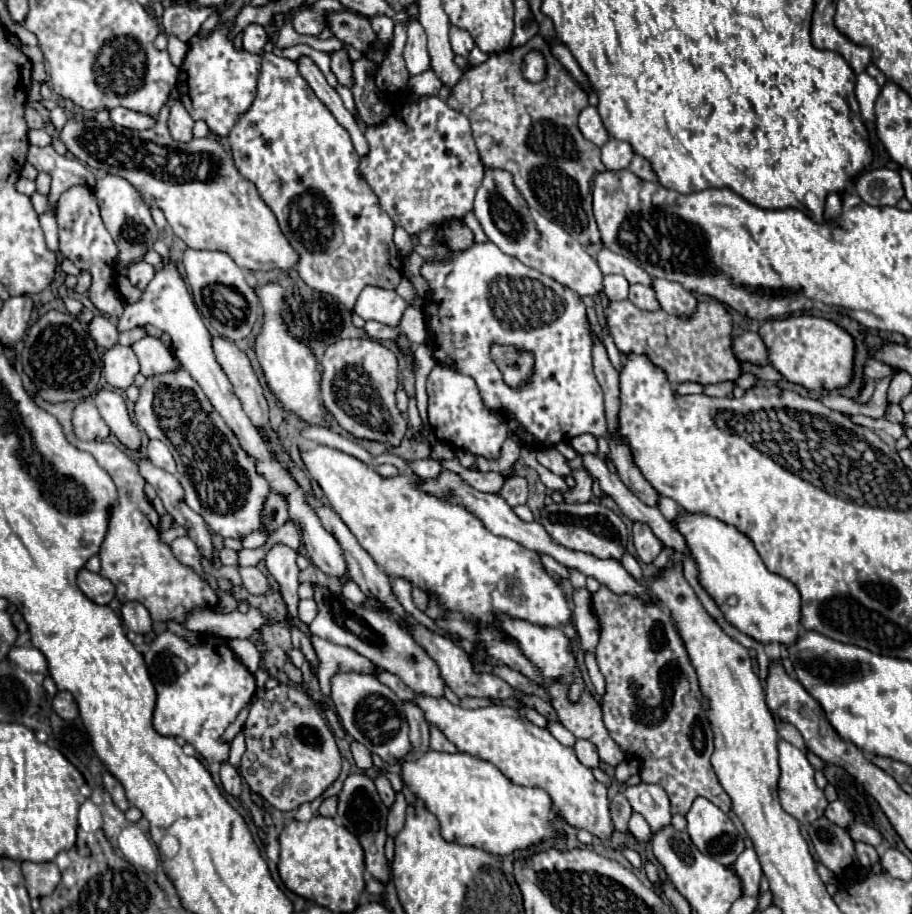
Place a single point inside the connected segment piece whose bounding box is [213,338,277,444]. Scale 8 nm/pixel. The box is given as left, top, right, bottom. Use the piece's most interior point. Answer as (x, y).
(237, 367)

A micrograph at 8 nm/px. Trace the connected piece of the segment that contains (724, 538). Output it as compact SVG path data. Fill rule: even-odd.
M681 512L671 522L673 528L685 538L691 560L697 566L699 584L709 592L725 620L737 630L751 636L753 640L793 644L799 636L801 618L801 596L799 590L779 574L771 574L759 558L749 536L739 532L735 526L721 522L719 518L707 514ZM735 596L737 606L729 606L727 600Z

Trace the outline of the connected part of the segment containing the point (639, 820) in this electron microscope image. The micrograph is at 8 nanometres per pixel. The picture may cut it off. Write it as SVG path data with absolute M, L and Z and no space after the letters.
M633 812L633 816L631 816L631 820L629 820L629 830L631 830L631 834L639 840L639 842L649 842L651 840L651 828L649 828L649 824L643 820L643 816L641 814L635 814Z

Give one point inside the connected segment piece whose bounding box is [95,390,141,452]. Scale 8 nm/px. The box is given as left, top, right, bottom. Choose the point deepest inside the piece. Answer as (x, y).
(112, 406)

